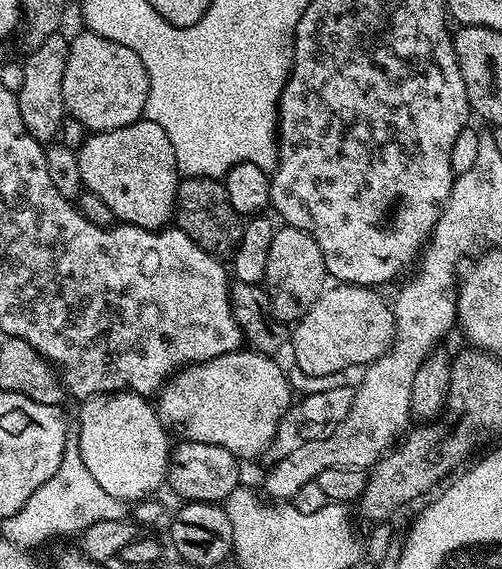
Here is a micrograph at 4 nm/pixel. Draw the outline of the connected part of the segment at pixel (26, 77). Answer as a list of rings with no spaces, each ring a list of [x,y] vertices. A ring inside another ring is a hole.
[[[57,32],[46,37],[46,40],[42,41],[36,50],[27,55],[29,58],[25,60],[24,71],[20,74],[20,90],[18,86],[18,93],[16,94],[18,108],[22,116],[22,124],[26,124],[30,136],[37,143],[51,143],[61,133],[61,126],[66,117],[64,101],[62,100],[62,76],[66,72],[66,56],[70,56],[69,41],[69,35],[64,35],[64,32]]]

